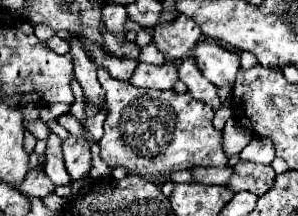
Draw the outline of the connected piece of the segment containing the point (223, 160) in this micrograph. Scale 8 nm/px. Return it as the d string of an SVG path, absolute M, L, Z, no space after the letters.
M97 65L97 77L101 87L105 89L105 111L107 111L107 119L105 119L105 133L99 139L99 147L101 147L101 159L109 165L109 167L123 167L133 175L139 177L169 177L175 171L181 169L189 169L189 167L225 167L227 165L227 157L221 149L223 145L223 135L221 131L215 131L213 127L213 111L189 97L189 93L179 95L175 91L159 91L159 89L141 89L131 85L129 81L117 81L109 75L109 71L101 65Z

